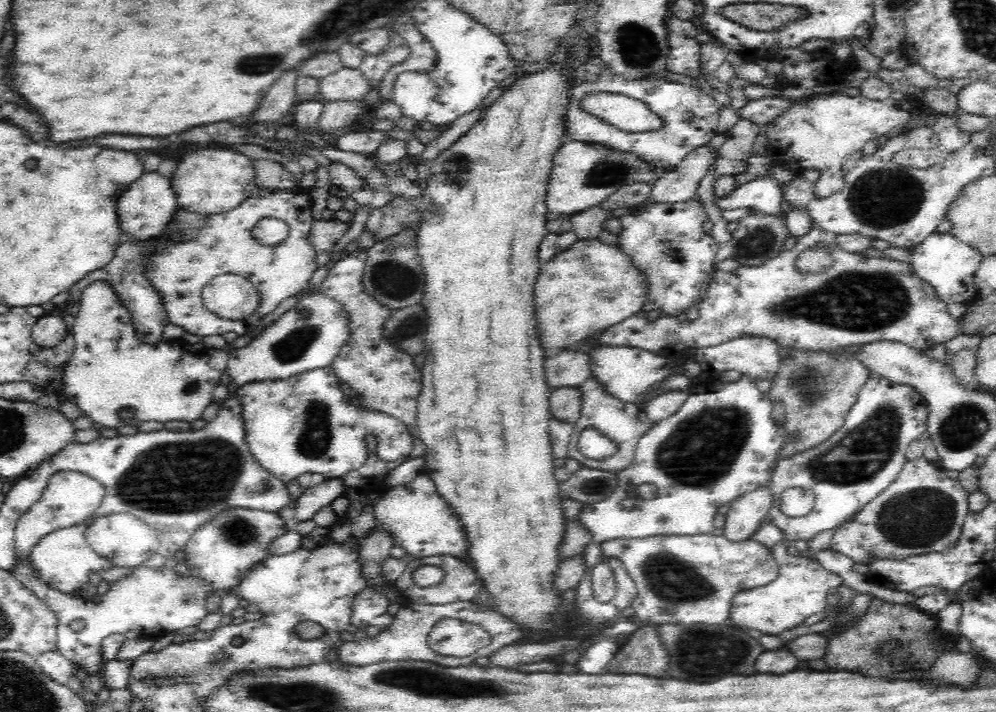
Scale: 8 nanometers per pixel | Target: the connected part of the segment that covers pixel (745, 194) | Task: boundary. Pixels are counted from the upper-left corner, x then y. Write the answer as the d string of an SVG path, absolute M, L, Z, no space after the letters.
M758 177L738 186L738 190L734 190L730 196L716 198L714 207L721 211L737 208L753 209L754 212L769 213L770 216L785 220L784 212L778 208L784 200L783 191L776 179Z

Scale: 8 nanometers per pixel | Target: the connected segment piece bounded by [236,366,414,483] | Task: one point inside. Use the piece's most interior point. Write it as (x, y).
(325, 434)

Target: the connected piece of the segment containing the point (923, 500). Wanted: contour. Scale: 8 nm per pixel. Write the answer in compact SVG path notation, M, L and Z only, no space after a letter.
M924 456L909 459L898 478L890 483L874 500L863 506L853 520L838 527L832 535L829 549L849 556L855 563L867 564L874 557L906 558L953 548L960 536L969 510L970 493L956 479L944 476L943 470L934 466Z

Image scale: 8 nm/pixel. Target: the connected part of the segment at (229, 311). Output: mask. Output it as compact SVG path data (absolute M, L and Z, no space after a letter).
M221 274L202 289L204 306L224 320L244 320L261 305L258 289L242 275Z

